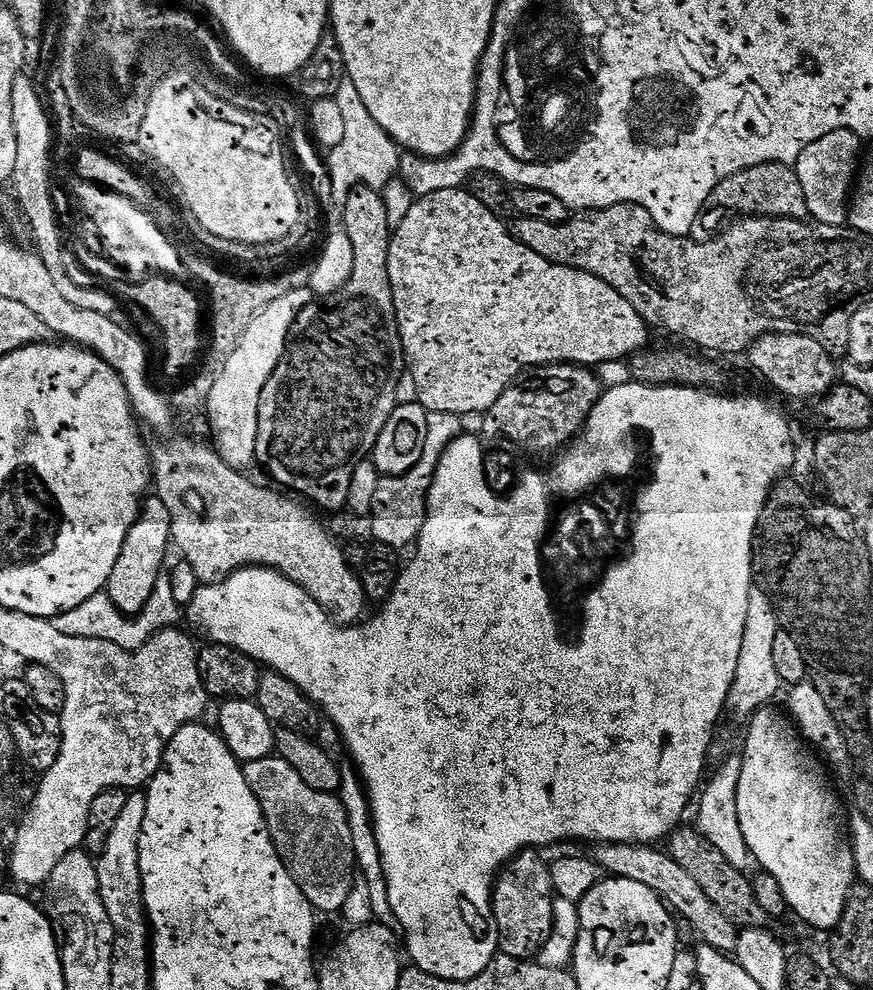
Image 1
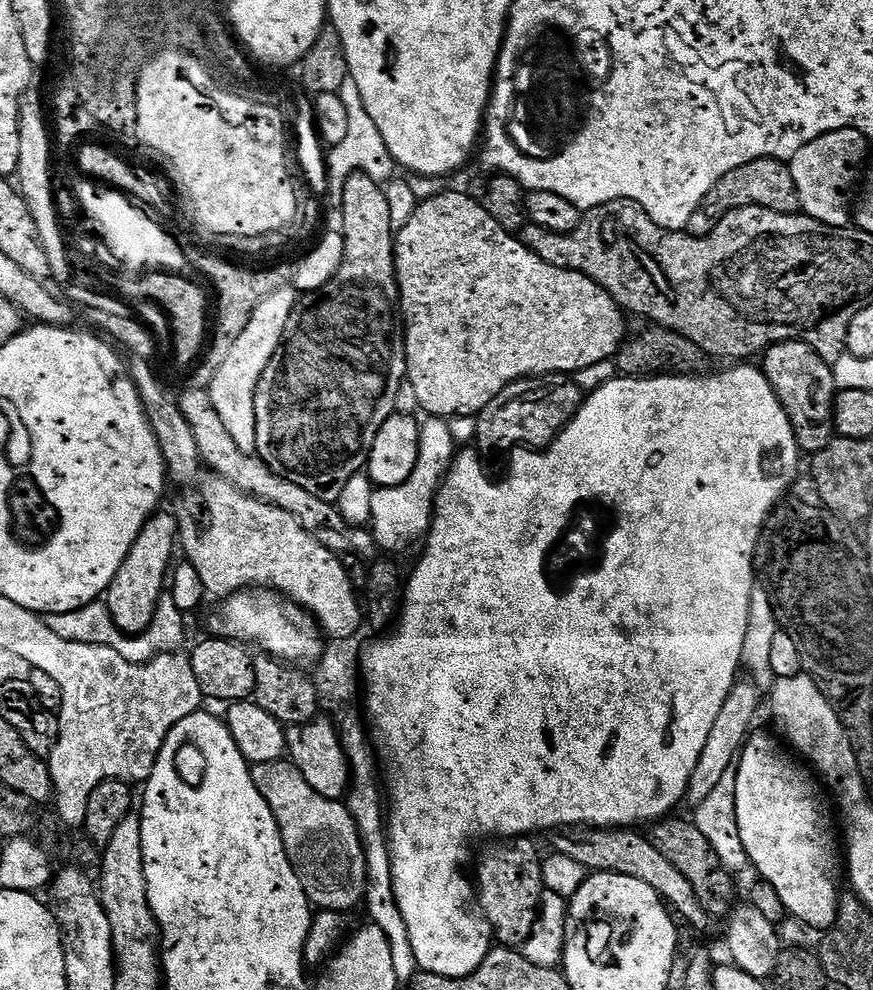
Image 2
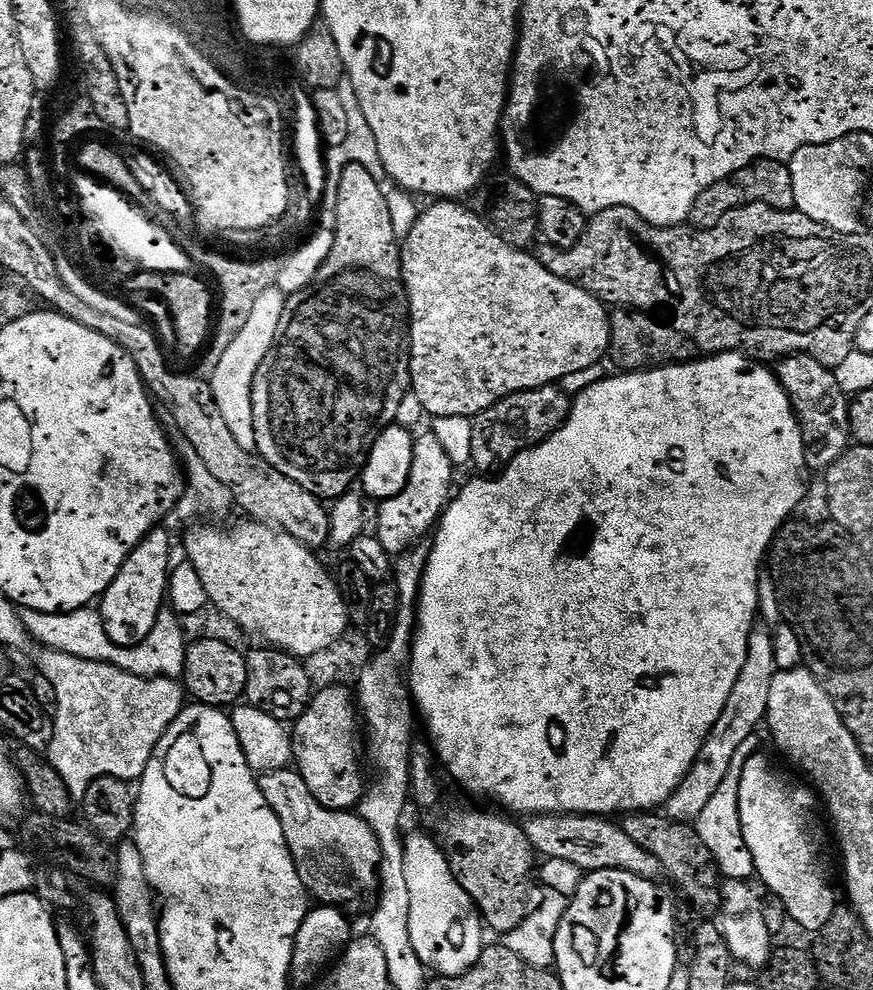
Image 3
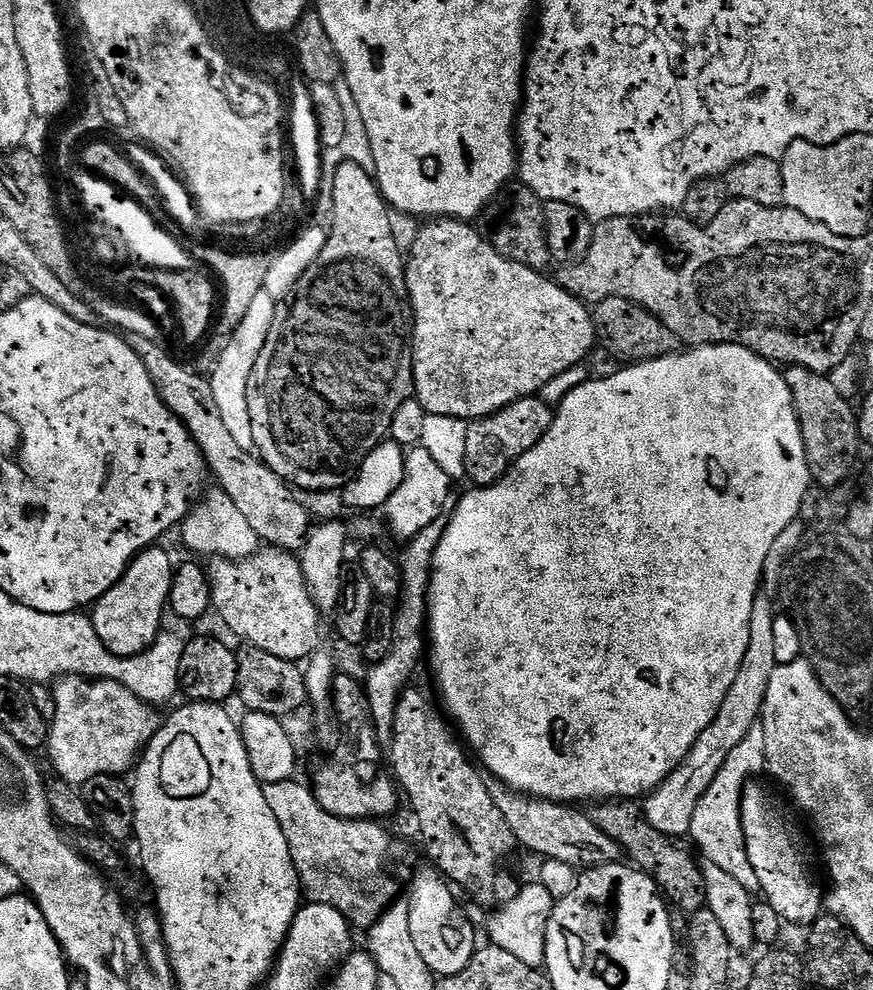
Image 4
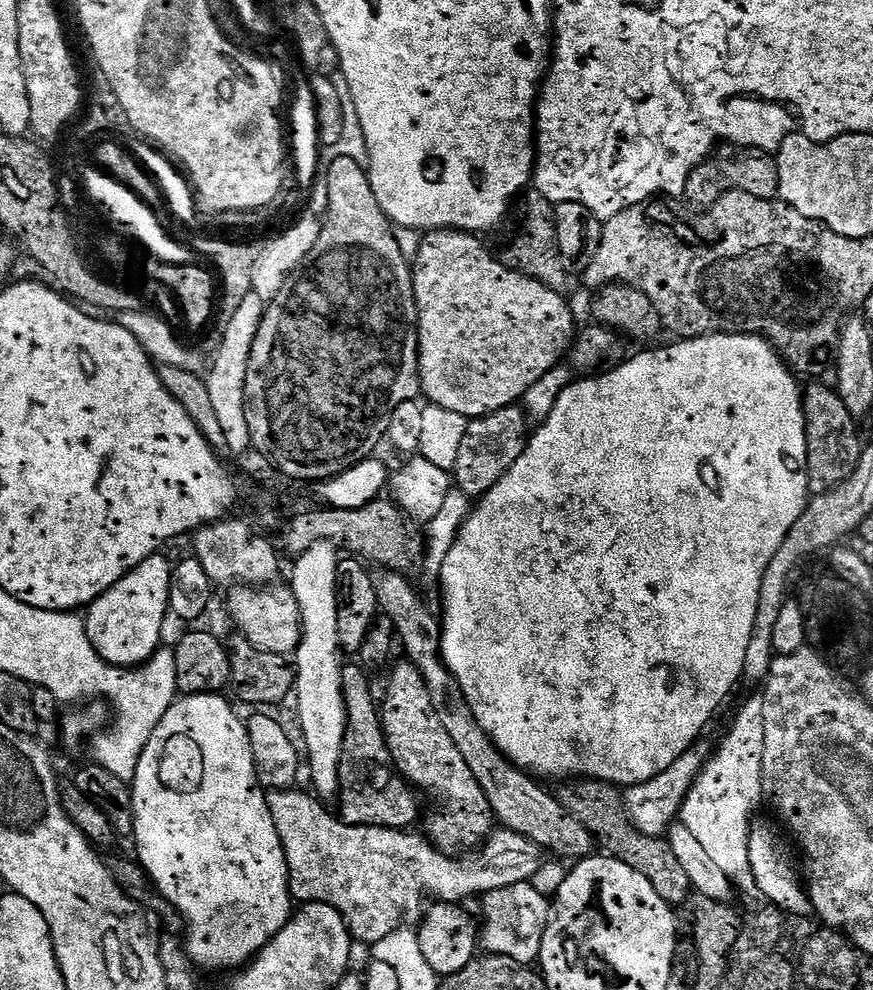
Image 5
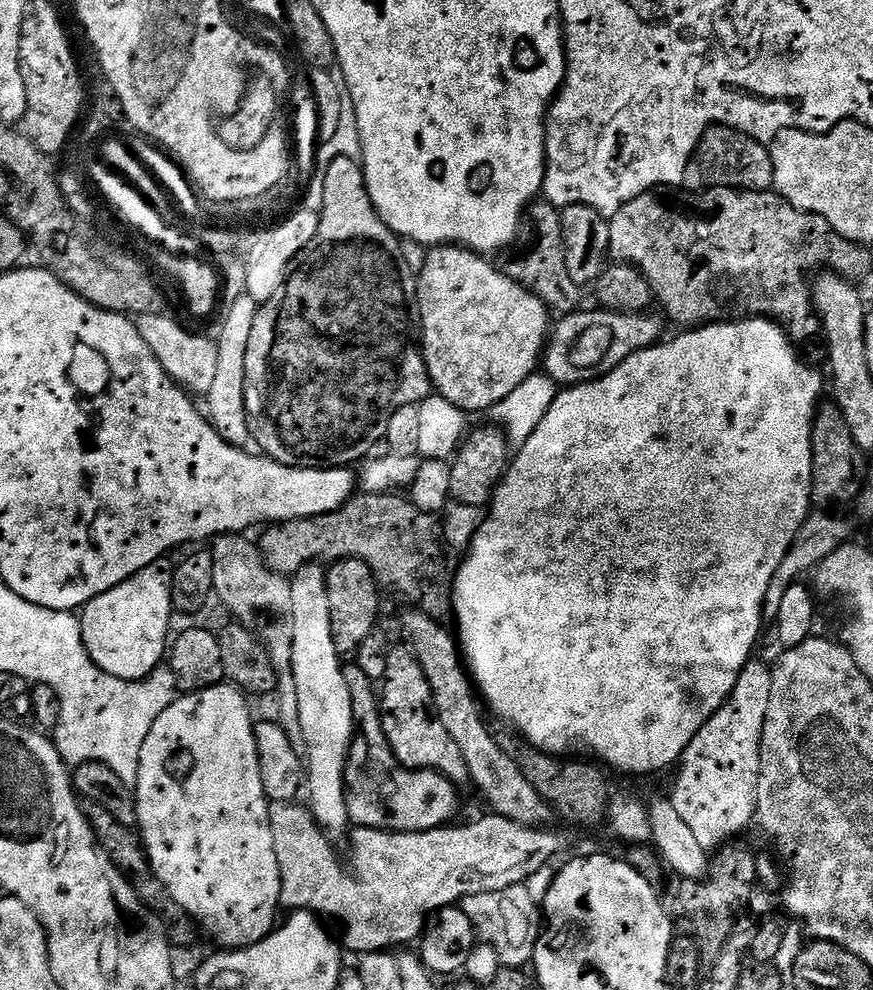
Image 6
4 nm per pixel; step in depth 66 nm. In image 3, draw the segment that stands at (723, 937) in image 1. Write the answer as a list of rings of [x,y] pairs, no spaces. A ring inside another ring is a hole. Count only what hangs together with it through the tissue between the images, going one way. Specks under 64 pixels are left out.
[[[549,814],[546,816],[530,816],[522,824],[526,838],[530,842],[533,853],[539,854],[544,860],[560,859],[578,866],[580,871],[587,874],[598,870],[622,870],[626,874],[634,874],[643,880],[655,881],[658,876],[660,863],[642,846],[638,846],[632,838],[626,838],[623,827],[615,819],[602,816],[574,816],[571,814]]]

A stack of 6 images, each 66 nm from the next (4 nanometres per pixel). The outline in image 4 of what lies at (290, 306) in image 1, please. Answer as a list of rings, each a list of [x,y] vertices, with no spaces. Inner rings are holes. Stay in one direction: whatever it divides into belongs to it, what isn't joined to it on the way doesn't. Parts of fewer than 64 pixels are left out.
[[[263,291],[257,294],[246,318],[242,318],[238,330],[234,330],[234,334],[228,339],[226,350],[222,350],[215,368],[210,373],[214,399],[222,414],[222,423],[228,428],[230,435],[237,440],[238,446],[242,446],[242,450],[250,453],[256,452],[256,443],[254,442],[254,426],[250,422],[250,406],[246,402],[246,390],[248,379],[254,370],[254,362],[258,362],[258,354],[262,346],[266,346],[266,338],[274,322],[277,303],[274,298],[270,298],[268,292]]]

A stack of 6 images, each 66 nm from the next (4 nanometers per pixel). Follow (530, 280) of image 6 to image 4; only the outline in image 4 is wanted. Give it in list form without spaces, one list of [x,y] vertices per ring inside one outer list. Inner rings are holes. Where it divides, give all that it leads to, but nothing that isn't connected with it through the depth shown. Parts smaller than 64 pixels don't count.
[[[519,182],[509,183],[507,188],[503,188],[499,196],[484,209],[482,213],[483,231],[489,240],[502,255],[510,258],[514,262],[522,262],[522,266],[530,266],[537,270],[547,269],[547,264],[553,263],[552,255],[546,242],[546,214],[544,213],[545,201],[541,200],[534,190],[530,190],[526,185]]]

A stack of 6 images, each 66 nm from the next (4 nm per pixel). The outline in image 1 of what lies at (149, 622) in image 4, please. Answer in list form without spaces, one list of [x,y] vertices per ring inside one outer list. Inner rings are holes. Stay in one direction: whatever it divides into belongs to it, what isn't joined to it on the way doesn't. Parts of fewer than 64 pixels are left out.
[[[152,494],[147,497],[140,505],[140,515],[137,516],[134,526],[130,526],[130,530],[126,534],[126,542],[122,542],[122,554],[118,554],[118,562],[114,562],[114,570],[110,570],[110,578],[108,579],[108,587],[106,589],[108,597],[114,602],[114,606],[118,606],[118,610],[123,616],[136,616],[144,607],[152,600],[154,594],[154,586],[158,586],[158,578],[161,572],[165,571],[166,564],[164,559],[168,556],[168,548],[170,552],[170,545],[172,544],[172,523],[170,522],[170,510],[166,510],[166,502],[162,502],[162,498],[158,495]]]

